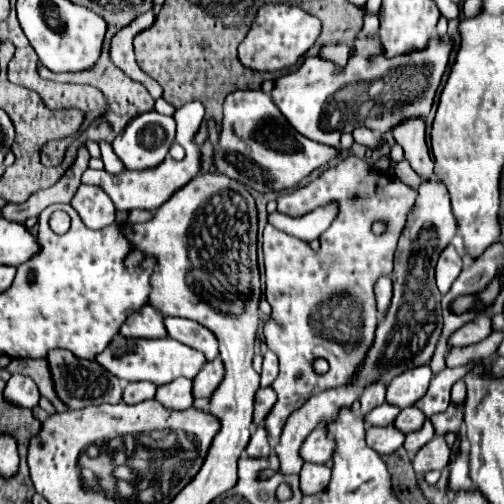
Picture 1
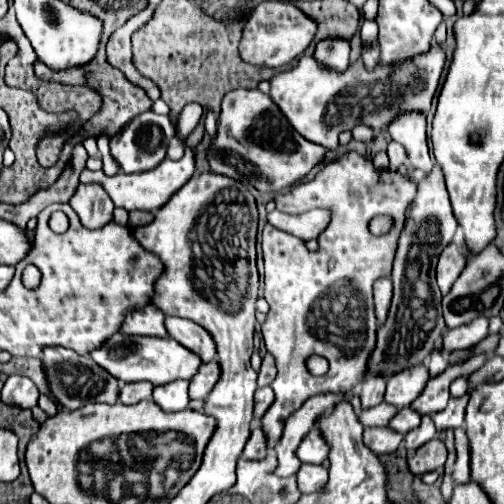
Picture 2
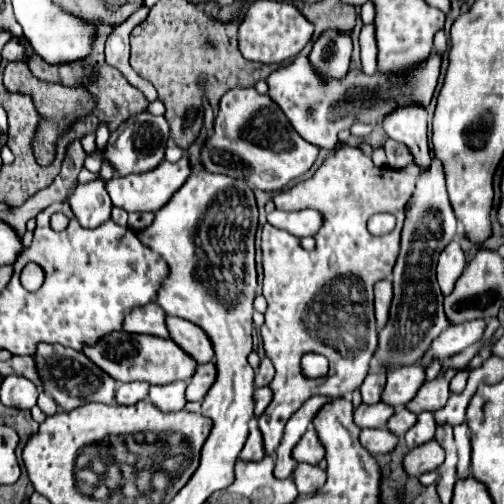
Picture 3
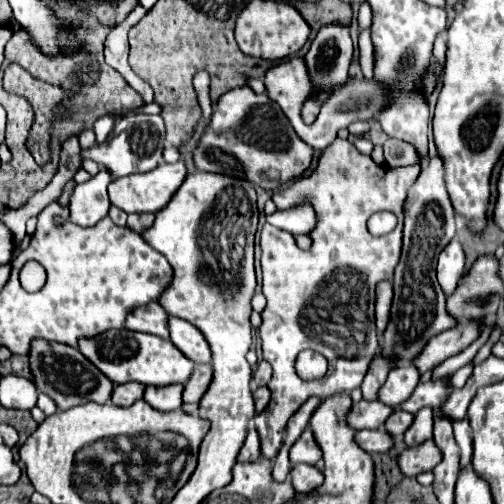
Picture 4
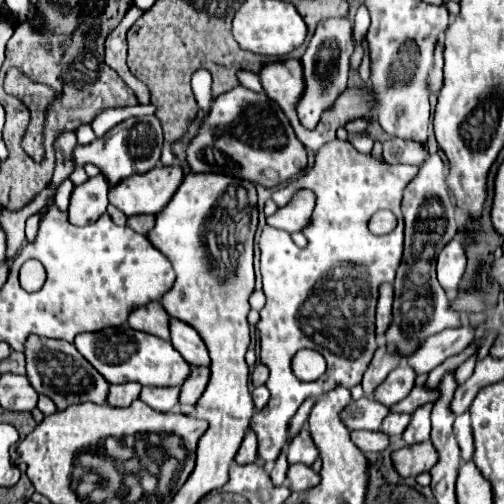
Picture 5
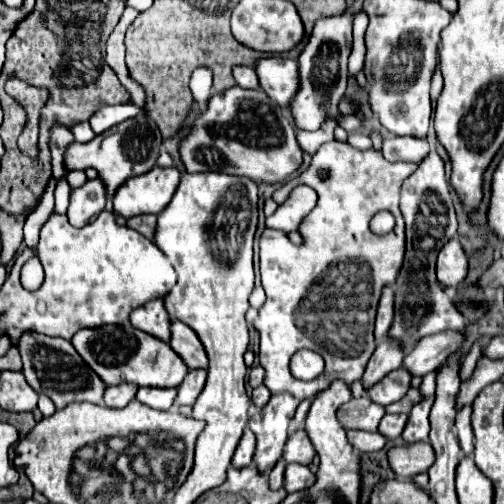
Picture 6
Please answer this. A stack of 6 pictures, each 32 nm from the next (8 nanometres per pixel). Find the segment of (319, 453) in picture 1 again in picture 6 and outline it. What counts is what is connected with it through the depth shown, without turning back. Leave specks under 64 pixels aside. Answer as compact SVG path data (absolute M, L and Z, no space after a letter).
M298 430L288 436L288 442L284 446L284 460L286 462L296 462L296 464L310 464L314 458L312 444L306 436L304 430Z

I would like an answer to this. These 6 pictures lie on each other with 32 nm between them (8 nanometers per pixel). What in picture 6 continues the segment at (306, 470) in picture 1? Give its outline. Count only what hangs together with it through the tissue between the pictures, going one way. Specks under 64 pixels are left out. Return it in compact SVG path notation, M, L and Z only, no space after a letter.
M288 464L284 472L284 490L296 492L300 488L308 488L314 482L314 474L308 466L302 464Z

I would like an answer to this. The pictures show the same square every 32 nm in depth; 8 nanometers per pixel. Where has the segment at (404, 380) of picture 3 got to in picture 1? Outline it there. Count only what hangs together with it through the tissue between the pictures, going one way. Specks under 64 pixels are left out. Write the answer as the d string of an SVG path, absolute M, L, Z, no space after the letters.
M416 366L402 372L388 384L386 402L398 408L412 406L420 396L424 396L430 380L432 380L432 372L428 366Z

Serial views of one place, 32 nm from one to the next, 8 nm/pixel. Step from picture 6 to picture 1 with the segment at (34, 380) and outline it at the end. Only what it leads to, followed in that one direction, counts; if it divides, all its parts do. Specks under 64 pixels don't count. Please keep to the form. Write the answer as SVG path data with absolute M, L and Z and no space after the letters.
M56 348L56 350L50 350L46 354L46 362L48 362L48 368L50 368L54 390L56 390L58 398L70 410L86 408L88 404L102 404L102 402L116 404L116 402L120 402L120 392L122 392L120 380L116 376L112 376L108 370L104 370L100 364L96 364L94 360L84 360L84 358L74 356L68 350Z

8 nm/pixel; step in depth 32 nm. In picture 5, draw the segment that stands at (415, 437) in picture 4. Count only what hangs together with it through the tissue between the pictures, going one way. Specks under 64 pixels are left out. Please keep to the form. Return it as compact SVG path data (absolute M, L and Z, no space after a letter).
M428 402L416 408L416 412L412 412L410 424L404 430L406 444L418 444L430 438L430 410L432 410L432 404Z

